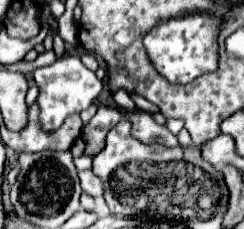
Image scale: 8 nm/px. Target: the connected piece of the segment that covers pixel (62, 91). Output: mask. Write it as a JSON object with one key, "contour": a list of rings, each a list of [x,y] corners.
{"contour":[[[62,55],[60,59],[56,59],[56,63],[48,65],[48,67],[38,67],[34,69],[34,81],[40,87],[40,95],[38,95],[38,105],[40,105],[40,125],[44,125],[44,129],[54,131],[68,115],[72,113],[80,113],[84,111],[90,103],[96,101],[96,97],[100,95],[104,81],[96,77],[94,71],[90,71],[78,55]]]}

